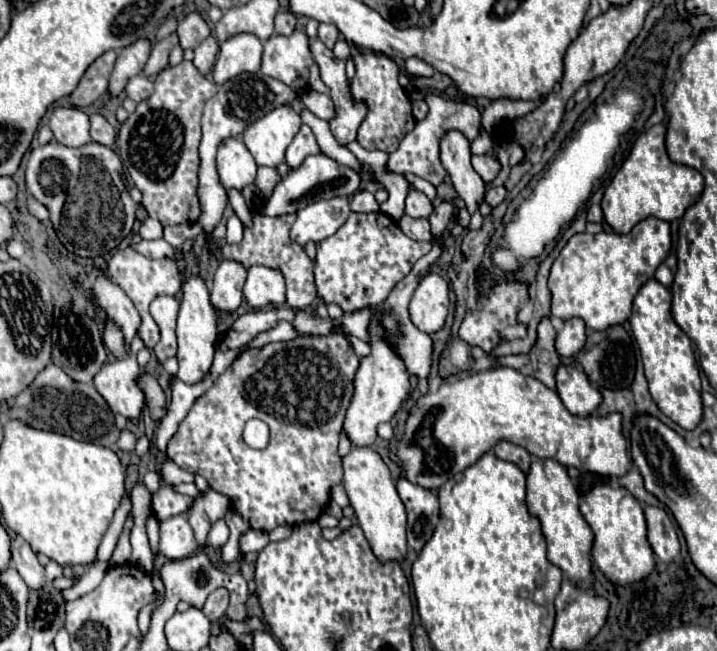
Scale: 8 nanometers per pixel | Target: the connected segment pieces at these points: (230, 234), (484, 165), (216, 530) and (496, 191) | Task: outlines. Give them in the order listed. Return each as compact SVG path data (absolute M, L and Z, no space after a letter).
M233 216L227 220L227 238L225 240L229 244L237 244L241 238L243 238L243 224L237 216Z
M493 154L473 156L471 158L471 164L473 164L475 172L483 178L483 182L491 182L499 174L499 170L501 170L501 164L497 162L497 158Z
M219 520L219 522L215 522L215 526L211 526L211 532L207 536L207 546L219 550L227 542L227 538L229 538L229 528L227 528L225 520Z
M499 186L499 188L489 188L487 192L485 192L485 202L489 204L489 206L499 206L501 202L503 202L503 198L505 198L505 194L507 194L507 190L503 188L503 186Z

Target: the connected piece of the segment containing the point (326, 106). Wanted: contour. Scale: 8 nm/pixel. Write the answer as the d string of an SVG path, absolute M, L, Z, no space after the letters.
M309 90L309 92L303 94L301 100L303 100L303 104L305 104L315 116L319 116L319 118L323 118L323 120L329 120L331 114L335 114L333 102L331 102L331 98L329 98L327 94L319 94L319 92L315 92L315 90Z

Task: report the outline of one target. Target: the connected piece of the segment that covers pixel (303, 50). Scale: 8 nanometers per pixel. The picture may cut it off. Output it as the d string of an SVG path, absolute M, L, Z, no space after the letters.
M295 30L291 36L273 34L263 44L261 72L293 90L309 88L309 66L313 62L309 38L301 30Z

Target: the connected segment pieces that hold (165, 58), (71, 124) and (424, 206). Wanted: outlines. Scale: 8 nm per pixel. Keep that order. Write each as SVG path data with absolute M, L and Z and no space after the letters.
M171 34L171 36L167 36L167 38L163 38L161 42L157 42L155 46L153 46L153 50L151 50L151 58L147 60L147 66L145 66L145 76L147 78L153 78L153 76L157 76L163 68L167 68L169 66L169 52L171 52L171 48L173 46L177 46L179 44L179 40L177 40L177 34Z
M59 106L53 110L49 126L59 144L79 148L83 142L91 142L89 116L73 106Z
M411 190L407 194L407 200L405 200L405 214L407 216L411 216L411 218L427 218L431 212L433 212L433 204L423 192Z

